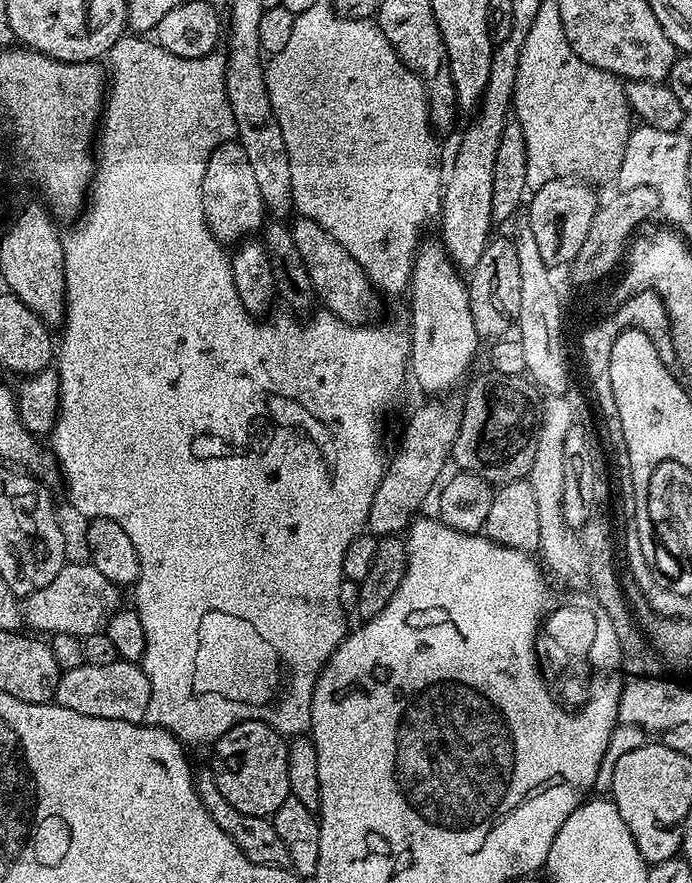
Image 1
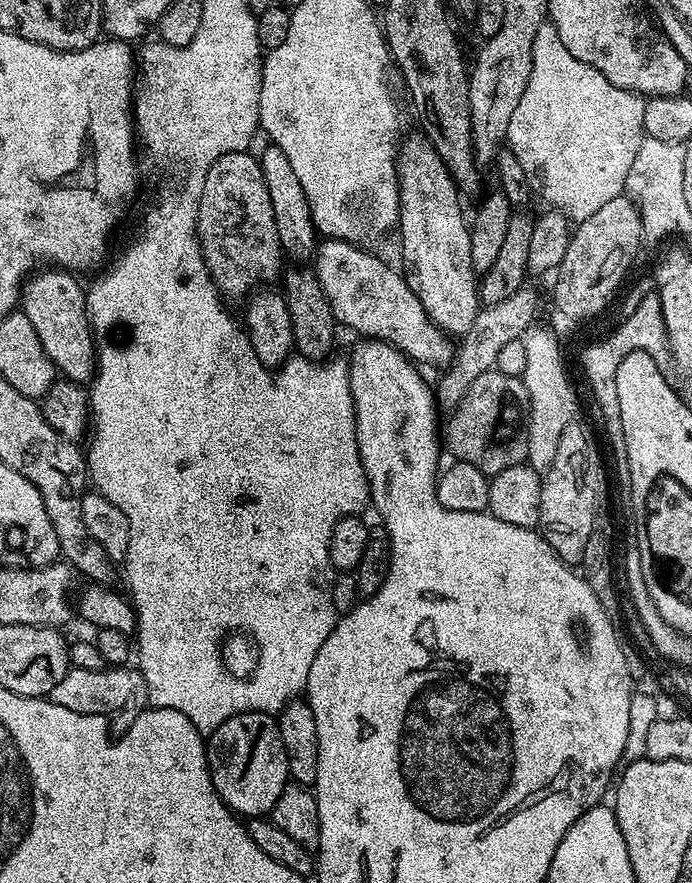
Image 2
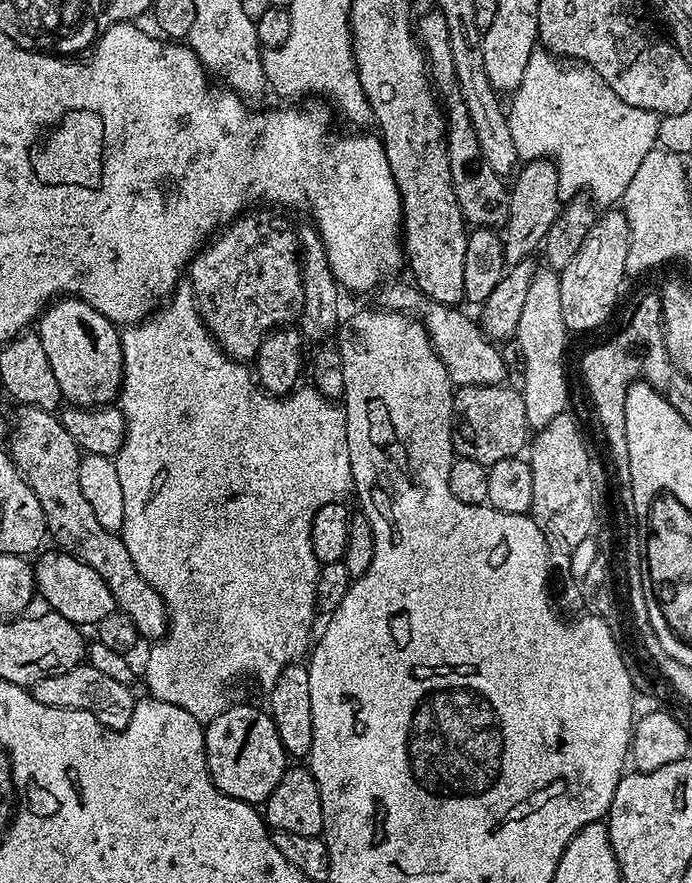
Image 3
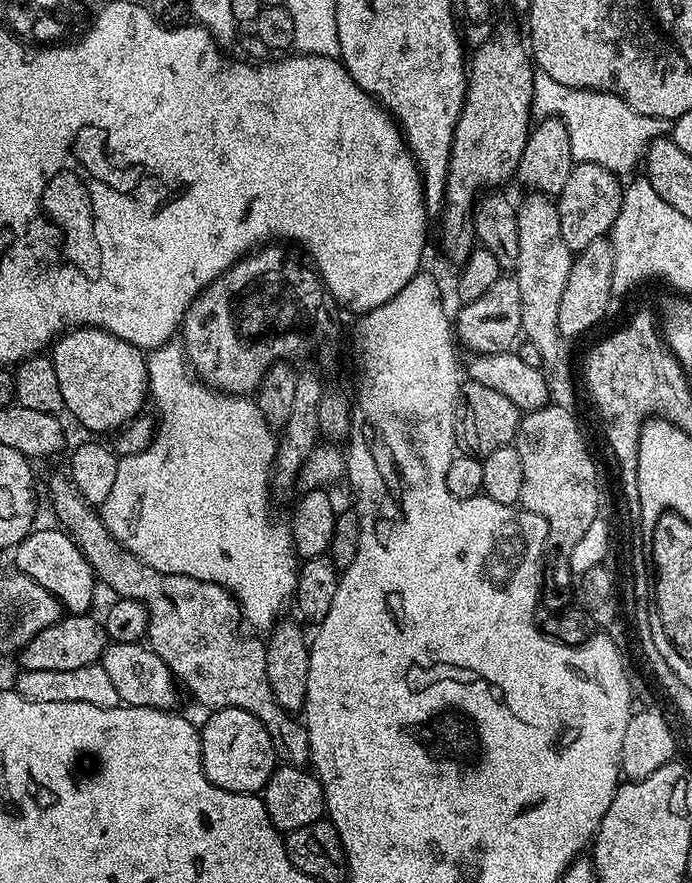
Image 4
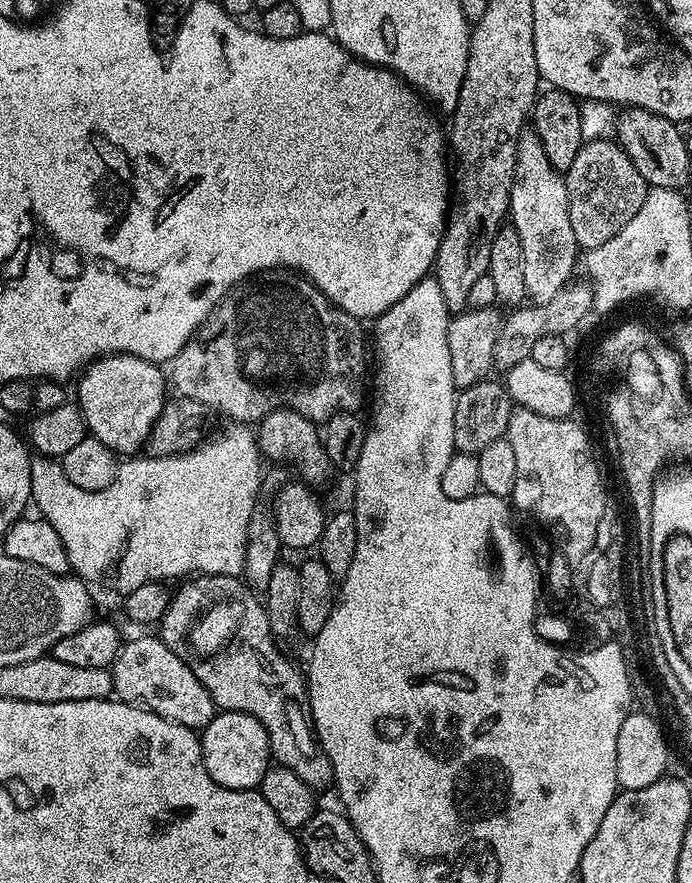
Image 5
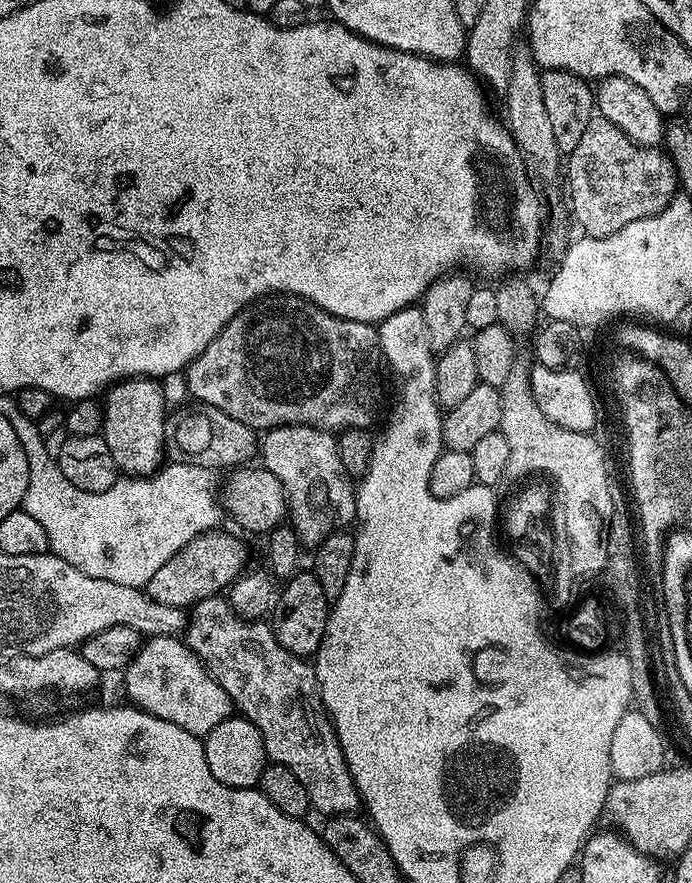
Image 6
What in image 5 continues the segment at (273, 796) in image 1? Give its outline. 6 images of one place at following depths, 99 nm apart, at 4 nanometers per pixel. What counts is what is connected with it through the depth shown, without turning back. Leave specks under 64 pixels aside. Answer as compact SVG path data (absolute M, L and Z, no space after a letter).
M217 711L216 717L199 733L200 749L210 778L223 788L239 792L259 789L270 766L272 751L266 730L258 718L245 712Z

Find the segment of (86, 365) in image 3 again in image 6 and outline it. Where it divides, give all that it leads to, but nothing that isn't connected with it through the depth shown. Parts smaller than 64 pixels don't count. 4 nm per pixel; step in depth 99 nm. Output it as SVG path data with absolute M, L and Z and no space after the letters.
M138 376L131 380L122 380L119 384L113 384L103 397L104 426L102 435L106 446L110 446L110 455L114 457L117 469L125 477L150 476L165 463L164 421L166 407L164 408L164 392L160 389L160 384L159 379Z

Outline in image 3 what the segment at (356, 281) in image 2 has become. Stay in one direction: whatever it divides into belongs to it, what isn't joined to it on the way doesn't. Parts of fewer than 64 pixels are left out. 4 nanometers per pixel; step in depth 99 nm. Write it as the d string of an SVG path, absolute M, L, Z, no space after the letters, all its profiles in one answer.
M388 282L379 289L378 295L385 309L394 312L406 312L409 314L419 313L419 308L424 304L424 316L422 315L422 323L430 342L434 346L434 350L438 354L440 361L446 366L448 376L452 379L453 385L465 388L466 386L490 386L491 384L504 384L507 381L510 365L504 361L503 351L493 341L489 340L480 330L479 323L475 319L472 320L464 312L459 312L459 307L450 304L440 304L436 300L426 299L423 292L419 288L408 284L392 284L396 282Z

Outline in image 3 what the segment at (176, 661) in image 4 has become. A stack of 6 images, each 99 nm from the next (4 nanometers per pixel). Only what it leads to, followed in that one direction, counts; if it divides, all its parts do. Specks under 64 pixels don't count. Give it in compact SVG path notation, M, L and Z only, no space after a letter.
M20 406L15 410L16 417L12 416L10 420L6 451L42 506L47 535L56 539L55 547L59 551L69 552L74 558L86 562L86 566L110 586L117 609L128 615L143 639L145 636L148 642L159 641L163 637L160 635L164 632L166 617L164 599L150 582L146 582L146 578L142 578L142 574L138 574L123 539L103 528L86 498L82 498L82 485L78 482L80 447L70 434L66 434L62 422L53 413L34 406Z

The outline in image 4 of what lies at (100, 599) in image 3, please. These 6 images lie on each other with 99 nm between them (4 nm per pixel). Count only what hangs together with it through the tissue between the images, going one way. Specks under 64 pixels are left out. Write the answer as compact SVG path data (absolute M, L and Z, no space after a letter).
M59 527L40 528L28 533L22 542L17 544L14 549L16 555L15 571L23 576L28 576L38 586L42 586L52 596L60 601L61 605L66 606L67 611L72 614L84 614L89 611L92 599L96 596L98 581L93 572L90 562L78 550L78 546L72 541L72 537Z

